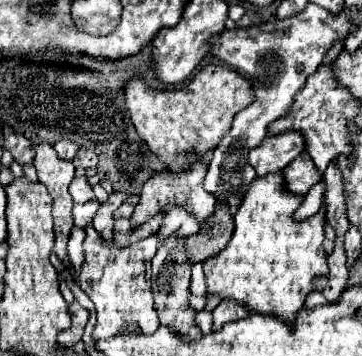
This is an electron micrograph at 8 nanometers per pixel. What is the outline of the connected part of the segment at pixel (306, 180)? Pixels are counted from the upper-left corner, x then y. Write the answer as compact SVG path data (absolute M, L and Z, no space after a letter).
M303 151L295 161L291 161L283 169L285 187L297 195L305 195L313 185L317 185L323 179L323 173L313 165L311 157Z

